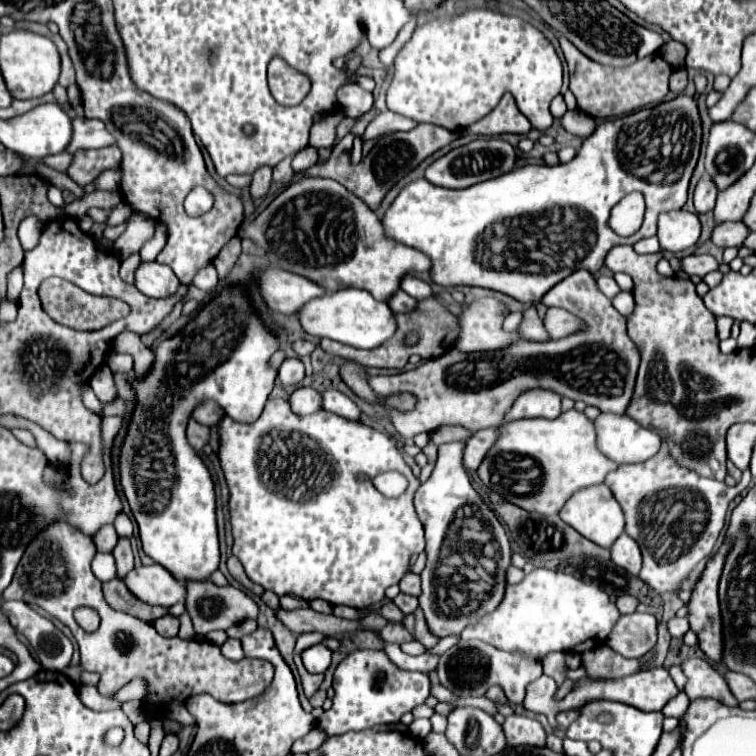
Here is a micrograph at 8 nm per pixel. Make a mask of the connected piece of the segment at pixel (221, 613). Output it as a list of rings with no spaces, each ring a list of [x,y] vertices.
[[[189,580],[185,608],[193,620],[195,632],[203,634],[203,636],[211,630],[227,630],[229,626],[237,626],[247,618],[255,620],[259,614],[259,606],[243,590],[239,590],[231,584],[215,586],[211,580]]]

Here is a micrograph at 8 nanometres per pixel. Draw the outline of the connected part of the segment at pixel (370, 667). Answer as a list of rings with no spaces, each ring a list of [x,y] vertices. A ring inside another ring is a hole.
[[[357,648],[335,668],[333,690],[333,706],[317,720],[317,726],[331,736],[373,728],[375,724],[397,724],[405,712],[411,712],[427,700],[431,680],[425,672],[411,672],[395,666],[383,650]]]

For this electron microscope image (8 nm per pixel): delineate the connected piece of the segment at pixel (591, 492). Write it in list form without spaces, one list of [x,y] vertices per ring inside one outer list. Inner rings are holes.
[[[597,484],[597,486],[589,486],[585,490],[575,492],[567,504],[563,506],[563,510],[559,512],[559,518],[565,520],[569,526],[573,526],[579,534],[583,534],[587,540],[603,546],[603,548],[611,548],[613,542],[625,532],[625,516],[623,510],[619,506],[619,502],[615,500],[615,496],[611,494],[611,490],[605,484]]]

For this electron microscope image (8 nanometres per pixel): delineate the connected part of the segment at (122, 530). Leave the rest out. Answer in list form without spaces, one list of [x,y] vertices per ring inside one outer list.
[[[119,514],[119,516],[117,516],[117,520],[115,520],[115,530],[117,530],[119,536],[127,536],[127,538],[133,536],[134,527],[127,514]]]

